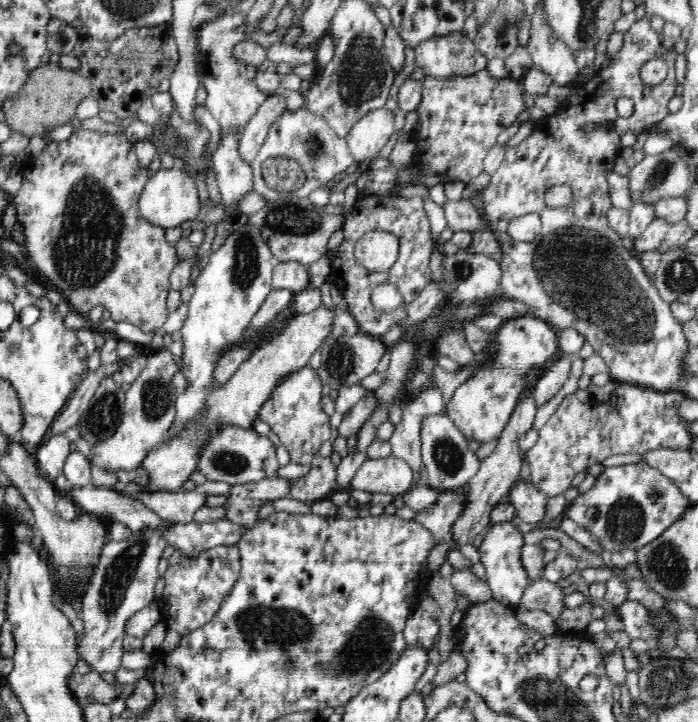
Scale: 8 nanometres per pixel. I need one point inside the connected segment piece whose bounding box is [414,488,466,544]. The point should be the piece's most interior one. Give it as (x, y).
(440, 517)

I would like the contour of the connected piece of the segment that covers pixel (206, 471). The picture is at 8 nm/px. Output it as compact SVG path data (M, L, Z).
M224 426L218 434L208 440L199 462L200 474L210 482L228 482L231 485L252 483L276 476L279 469L276 450L268 437L256 433L255 429Z

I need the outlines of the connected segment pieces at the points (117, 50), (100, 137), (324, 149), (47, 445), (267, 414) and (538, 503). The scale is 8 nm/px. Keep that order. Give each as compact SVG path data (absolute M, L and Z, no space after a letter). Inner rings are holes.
M170 24L130 28L130 30L126 30L124 34L121 34L111 42L80 37L72 54L81 62L78 71L90 81L90 85L92 85L90 94L98 101L99 108L102 111L114 113L120 119L136 114L140 106L142 106L142 102L150 94L154 94L154 92L169 92L169 80L179 59L175 36Z
M76 130L65 141L50 142L38 156L26 155L21 161L20 171L22 174L22 183L20 189L9 201L15 205L17 220L22 223L25 234L23 247L25 256L31 256L38 270L57 286L62 293L62 298L68 302L71 310L74 310L87 318L91 310L96 306L103 306L111 314L111 318L116 323L125 321L136 327L142 332L158 332L166 323L168 318L168 308L166 306L166 297L170 290L170 281L168 280L172 269L178 264L179 259L176 255L174 244L166 240L164 236L165 228L156 226L146 220L140 212L138 200L145 184L148 182L149 174L146 168L140 166L136 157L134 144L128 140L125 133L104 133L90 132L90 130Z
M302 106L295 112L286 112L284 116L280 116L274 122L274 125L269 128L262 148L250 165L253 168L253 188L264 198L268 198L268 201L274 201L278 198L284 199L284 196L308 197L310 192L327 185L327 182L331 182L336 174L345 171L352 164L356 164L356 160L351 156L347 141L338 137L324 119ZM274 158L294 160L300 166L300 170L304 172L304 178L306 178L304 184L298 186L296 190L290 190L290 180L264 178L264 174L262 174L264 162L270 162Z
M63 434L50 436L33 453L38 472L54 488L55 478L62 474L66 458L71 454L70 441Z
M308 365L289 377L260 407L258 419L266 422L270 430L278 435L293 463L311 464L323 442L332 436L330 417L320 405L323 386L317 370Z
M516 478L516 482L510 486L506 494L508 501L516 508L516 518L528 524L536 524L546 514L548 496L532 481L520 481L519 478Z

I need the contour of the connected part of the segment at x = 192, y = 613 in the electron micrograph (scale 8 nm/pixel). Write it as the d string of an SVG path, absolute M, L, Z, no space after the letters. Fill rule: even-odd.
M220 545L193 557L182 556L180 562L169 564L162 578L164 594L157 599L163 613L162 622L181 635L204 626L217 615L224 598L238 580L240 570L240 553L236 545Z

